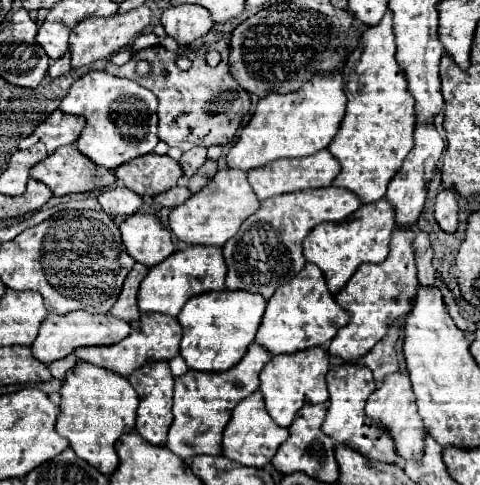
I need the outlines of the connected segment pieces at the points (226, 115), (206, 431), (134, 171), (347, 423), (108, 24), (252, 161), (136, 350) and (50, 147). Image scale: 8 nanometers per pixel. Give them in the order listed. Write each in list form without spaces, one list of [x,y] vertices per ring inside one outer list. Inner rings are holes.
[[[214,42],[206,44],[200,54],[192,52],[192,66],[190,70],[180,70],[176,66],[180,54],[166,50],[164,46],[148,46],[132,54],[132,58],[124,66],[116,66],[114,62],[106,62],[106,72],[112,76],[130,78],[136,84],[152,90],[158,98],[158,136],[168,146],[176,146],[180,150],[190,150],[194,146],[212,146],[212,144],[226,144],[236,136],[244,116],[250,110],[250,96],[228,72],[228,44]],[[218,50],[222,60],[216,68],[206,64],[206,52]],[[138,60],[148,60],[152,64],[152,72],[146,78],[140,78],[134,72]],[[214,106],[214,112],[210,112]]]
[[[256,342],[250,344],[246,356],[226,372],[198,372],[188,370],[175,378],[174,383],[174,422],[168,432],[166,446],[178,454],[182,460],[190,460],[196,454],[220,454],[222,452],[222,432],[230,420],[234,406],[258,390],[258,374],[272,360],[272,354]]]
[[[146,154],[134,162],[118,166],[114,172],[126,188],[140,196],[156,196],[166,192],[174,188],[184,174],[176,160],[160,154]]]
[[[360,364],[332,366],[326,374],[326,382],[328,382],[328,390],[330,390],[330,408],[328,408],[326,420],[322,424],[322,430],[336,442],[354,446],[354,450],[358,450],[368,460],[394,464],[398,460],[394,444],[390,442],[388,434],[380,426],[372,426],[372,420],[364,414],[364,404],[366,404],[368,394],[376,390],[376,382],[374,382],[370,368],[360,366]]]
[[[140,6],[136,10],[130,10],[126,14],[114,14],[110,18],[86,18],[82,20],[70,34],[70,54],[72,54],[72,68],[92,64],[96,60],[108,58],[126,46],[134,42],[136,36],[140,36],[152,22],[152,10],[148,6]]]
[[[340,70],[334,76],[318,76],[294,94],[268,94],[256,104],[250,122],[240,130],[238,140],[230,148],[226,162],[230,168],[252,170],[266,166],[278,158],[304,158],[324,150],[336,136],[346,110],[346,94]]]
[[[142,314],[140,320],[134,320],[130,324],[130,328],[132,328],[130,334],[124,340],[120,340],[118,344],[98,346],[98,348],[78,348],[74,354],[84,362],[108,368],[108,370],[112,370],[116,374],[122,374],[122,376],[132,374],[136,368],[140,368],[148,362],[170,360],[170,358],[178,356],[182,326],[174,316],[168,316],[168,314]]]
[[[54,110],[30,136],[26,136],[20,142],[20,148],[28,148],[36,142],[42,142],[46,146],[48,154],[52,154],[60,146],[74,144],[80,136],[84,124],[86,124],[84,116],[64,114],[60,110]]]

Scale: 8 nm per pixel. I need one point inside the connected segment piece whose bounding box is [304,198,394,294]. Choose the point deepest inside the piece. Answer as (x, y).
(337, 248)

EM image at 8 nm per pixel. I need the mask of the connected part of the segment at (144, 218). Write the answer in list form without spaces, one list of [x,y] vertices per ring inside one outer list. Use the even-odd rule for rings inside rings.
[[[132,214],[120,224],[126,252],[140,264],[152,268],[174,252],[170,232],[154,214]]]

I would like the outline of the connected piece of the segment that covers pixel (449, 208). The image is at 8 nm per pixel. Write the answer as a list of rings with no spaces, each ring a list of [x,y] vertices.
[[[440,190],[436,196],[434,218],[444,232],[456,232],[458,228],[458,204],[454,198],[454,190]]]

